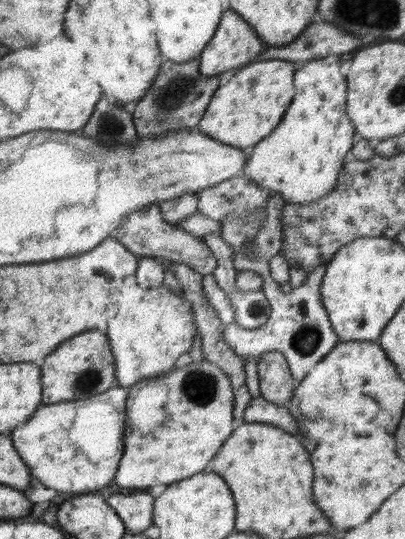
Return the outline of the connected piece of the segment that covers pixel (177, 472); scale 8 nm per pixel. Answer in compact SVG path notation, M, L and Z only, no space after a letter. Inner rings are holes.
M202 359L192 361L181 368L174 369L158 377L144 378L142 383L136 383L130 393L140 395L144 389L164 389L166 391L166 401L164 401L164 413L166 419L164 423L158 423L152 431L144 431L144 425L140 425L130 419L130 427L126 431L126 455L122 459L122 467L118 471L118 485L120 487L152 487L164 483L170 485L174 481L188 479L196 473L202 471L202 467L214 457L220 445L232 433L232 392L229 377L216 364Z

